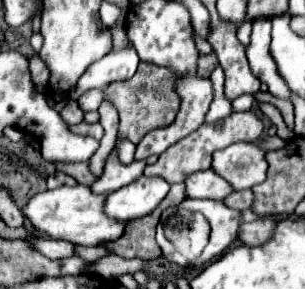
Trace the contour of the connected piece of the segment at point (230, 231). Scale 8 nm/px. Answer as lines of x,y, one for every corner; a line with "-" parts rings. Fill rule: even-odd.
186,198
182,202
182,206
186,210
200,212
212,228
210,242
198,258
200,264
218,258
220,254
224,254
224,250
228,250
238,240
238,230
242,224
242,212
228,208
224,202
214,202
214,200
190,200
190,198

